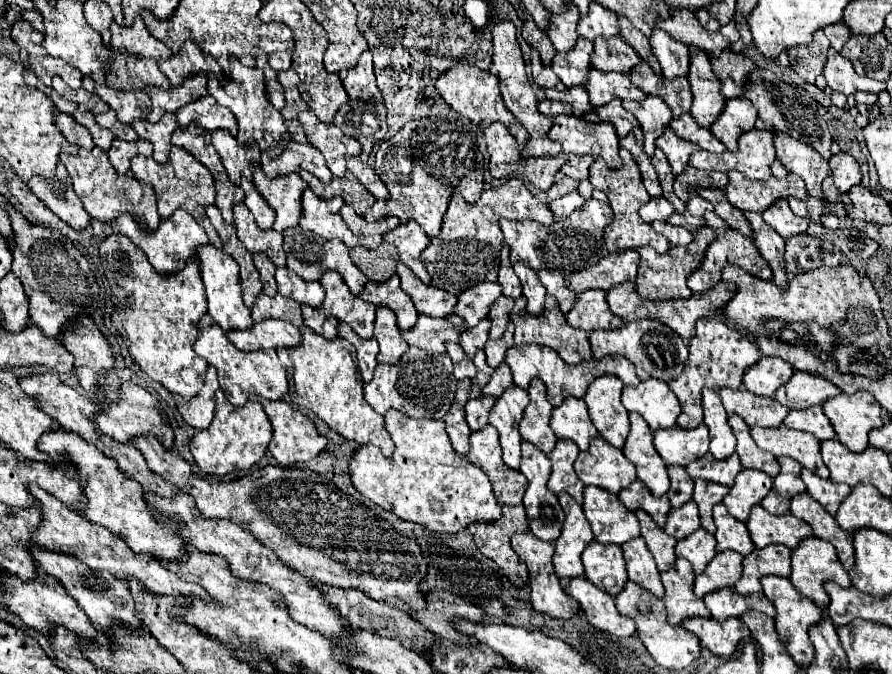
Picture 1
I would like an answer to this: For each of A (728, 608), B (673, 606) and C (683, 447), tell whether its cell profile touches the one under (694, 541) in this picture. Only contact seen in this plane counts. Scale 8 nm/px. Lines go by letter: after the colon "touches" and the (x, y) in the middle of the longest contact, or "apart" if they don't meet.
A: apart
B: touches (689, 563)
C: apart

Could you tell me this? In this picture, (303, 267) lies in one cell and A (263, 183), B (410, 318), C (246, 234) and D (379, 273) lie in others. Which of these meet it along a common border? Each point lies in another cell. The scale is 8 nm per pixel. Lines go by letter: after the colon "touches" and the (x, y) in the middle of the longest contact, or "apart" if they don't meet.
A: touches (290, 227)
B: touches (363, 289)
C: touches (284, 250)
D: touches (357, 266)

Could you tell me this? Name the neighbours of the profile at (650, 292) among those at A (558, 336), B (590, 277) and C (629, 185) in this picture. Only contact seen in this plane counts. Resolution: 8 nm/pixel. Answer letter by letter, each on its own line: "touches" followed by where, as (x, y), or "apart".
A: apart
B: touches (638, 266)
C: touches (654, 248)

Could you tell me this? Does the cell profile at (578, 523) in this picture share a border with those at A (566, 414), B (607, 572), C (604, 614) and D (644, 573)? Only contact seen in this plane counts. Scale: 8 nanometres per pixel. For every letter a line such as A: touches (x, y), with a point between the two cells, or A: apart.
A: apart
B: touches (581, 554)
C: touches (575, 576)
D: apart

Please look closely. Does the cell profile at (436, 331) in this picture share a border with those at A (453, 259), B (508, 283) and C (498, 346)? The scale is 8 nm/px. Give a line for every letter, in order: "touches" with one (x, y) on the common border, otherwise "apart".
A: apart
B: apart
C: apart

